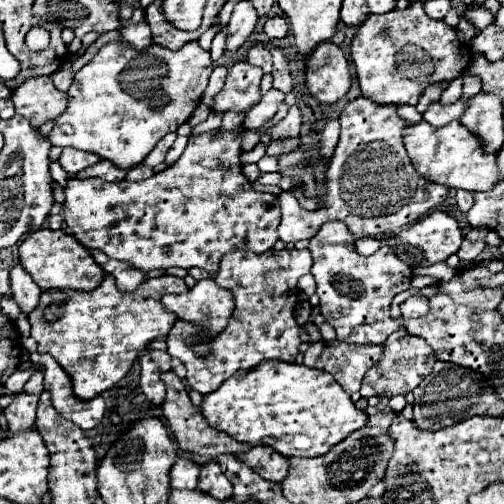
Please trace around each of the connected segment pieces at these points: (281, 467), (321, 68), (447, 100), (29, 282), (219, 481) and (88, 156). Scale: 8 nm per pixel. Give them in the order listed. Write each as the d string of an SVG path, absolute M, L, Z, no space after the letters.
M253 446L249 452L237 454L237 458L243 460L245 464L249 464L265 480L273 480L277 484L281 484L281 480L285 480L285 474L289 470L289 460L267 446Z
M323 42L307 60L307 88L323 104L341 100L351 88L349 62L339 46Z
M463 76L455 78L455 80L447 86L447 90L441 94L441 102L443 102L443 104L453 104L453 100L459 100L459 98L461 98L461 86L463 86Z
M21 264L11 268L11 290L13 290L13 298L19 304L21 312L27 316L37 304L39 304L39 296L41 296L41 288L33 282L33 278L23 270Z
M209 462L209 464L201 466L201 478L199 478L197 490L205 492L217 500L227 500L233 496L233 486L227 480L227 476L221 472L217 462Z
M65 148L61 158L59 158L59 164L61 168L67 172L67 174L77 174L93 164L97 164L101 158L97 154L91 154L91 152L83 152L83 150L77 150L77 148Z

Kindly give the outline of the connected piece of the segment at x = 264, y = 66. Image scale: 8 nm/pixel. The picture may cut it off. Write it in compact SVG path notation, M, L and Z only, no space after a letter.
M251 46L247 58L249 58L249 64L259 66L265 74L271 72L271 54L269 54L269 50L265 46Z

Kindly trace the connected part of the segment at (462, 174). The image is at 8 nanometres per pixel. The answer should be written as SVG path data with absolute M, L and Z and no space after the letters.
M453 120L443 128L435 128L427 122L411 124L405 128L403 142L409 158L413 160L415 170L435 184L443 184L449 188L463 188L469 192L487 192L489 188L493 188L493 184L501 180L499 168L495 164L497 152L487 154L483 142L463 124L459 124L459 120Z

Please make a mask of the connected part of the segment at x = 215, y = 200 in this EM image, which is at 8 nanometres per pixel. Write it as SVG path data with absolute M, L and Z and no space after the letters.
M239 126L235 130L209 130L205 134L191 134L189 136L189 144L185 148L185 152L181 154L181 158L171 164L169 168L165 168L163 172L155 172L151 178L147 180L141 180L141 182L129 182L129 180L123 180L119 184L113 184L113 182L105 182L101 178L87 178L87 180L79 180L79 178L69 178L67 180L67 188L65 188L65 204L63 204L63 218L69 226L69 230L73 232L73 236L89 250L101 250L105 252L107 256L113 256L117 260L123 260L123 262L129 262L131 266L143 270L143 272L149 272L149 270L155 270L155 268L171 268L171 266L181 266L185 270L197 266L197 268L203 268L207 270L209 274L217 274L219 270L219 262L221 258L227 254L227 252L233 252L233 250L253 250L257 254L265 252L265 250L271 250L273 244L279 240L277 236L277 224L281 220L281 208L279 208L279 200L275 194L269 194L269 192L257 192L253 188L253 184L247 180L247 176L243 174L243 164L241 164L241 136L243 136L245 128Z

